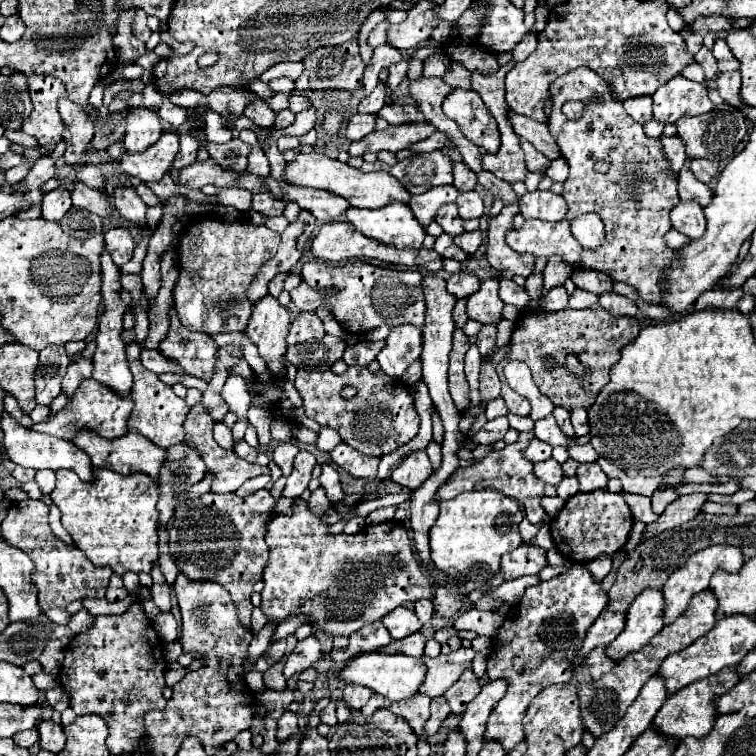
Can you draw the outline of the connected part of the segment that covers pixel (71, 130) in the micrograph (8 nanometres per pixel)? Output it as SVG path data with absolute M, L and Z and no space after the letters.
M66 95L60 97L58 109L60 109L62 121L66 125L66 129L64 129L64 133L66 133L64 159L66 159L66 163L76 165L76 163L80 163L84 159L86 147L92 141L94 123L88 119L88 113L84 109L80 109L80 105L72 103Z

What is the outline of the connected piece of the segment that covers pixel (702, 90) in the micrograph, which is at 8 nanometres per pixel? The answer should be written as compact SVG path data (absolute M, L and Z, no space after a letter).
M682 75L670 79L666 85L662 85L654 95L654 119L660 123L676 123L684 115L692 113L704 113L710 111L706 109L712 101L706 95L706 87L702 83L692 83L684 79Z

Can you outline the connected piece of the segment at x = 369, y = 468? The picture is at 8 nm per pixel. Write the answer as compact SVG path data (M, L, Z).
M340 443L334 447L334 451L330 451L330 463L332 461L356 479L372 479L376 477L380 457L366 457L362 453L356 453L352 447Z

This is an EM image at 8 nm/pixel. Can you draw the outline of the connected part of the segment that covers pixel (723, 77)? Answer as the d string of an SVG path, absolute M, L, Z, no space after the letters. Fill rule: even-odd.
M738 71L720 73L716 85L718 85L720 97L722 97L726 103L730 103L730 105L742 103L742 99L740 99L740 73L738 73Z

